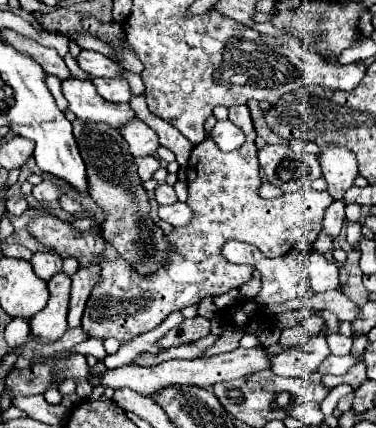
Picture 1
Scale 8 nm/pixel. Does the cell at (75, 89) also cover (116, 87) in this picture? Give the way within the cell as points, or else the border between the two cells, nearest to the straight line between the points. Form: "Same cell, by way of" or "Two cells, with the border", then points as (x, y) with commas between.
Two cells, with the border (92, 79), (93, 84), (96, 86), (97, 92), (99, 93), (100, 97), (103, 97), (105, 100), (108, 100), (109, 102), (129, 102)

